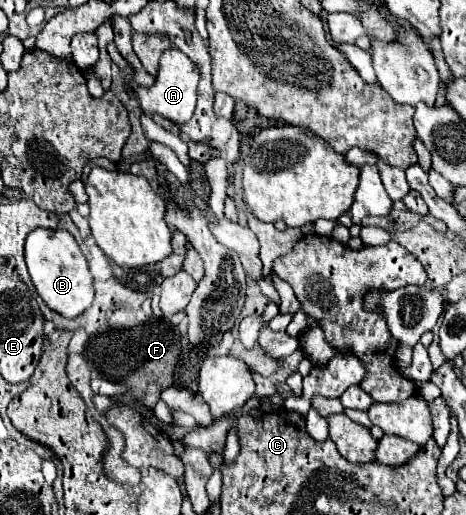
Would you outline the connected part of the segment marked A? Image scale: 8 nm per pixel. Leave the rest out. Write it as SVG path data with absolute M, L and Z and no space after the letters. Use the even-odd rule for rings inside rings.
M114 43L108 45L108 53L110 53L112 61L118 65L118 69L124 77L126 93L132 99L138 101L140 109L146 115L150 115L150 117L152 115L162 115L176 125L184 125L186 121L190 121L190 117L194 115L194 109L196 109L196 95L198 95L196 87L198 87L200 73L198 73L198 67L180 49L168 49L168 51L162 53L162 57L160 57L160 79L156 79L156 83L152 87L142 87L134 81L134 67L118 53Z

